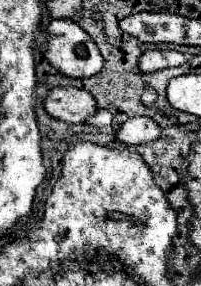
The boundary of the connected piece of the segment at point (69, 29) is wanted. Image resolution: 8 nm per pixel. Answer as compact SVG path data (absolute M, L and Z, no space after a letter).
M51 20L43 56L69 78L89 78L103 68L103 56L91 36L71 20Z

